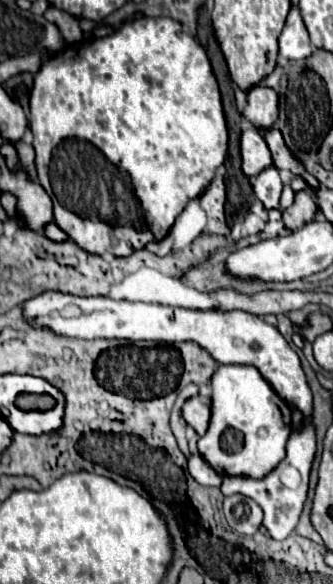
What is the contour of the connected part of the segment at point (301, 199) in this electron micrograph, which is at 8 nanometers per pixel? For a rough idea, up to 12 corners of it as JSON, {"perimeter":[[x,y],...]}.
{"perimeter":[[297,191],[295,203],[283,211],[287,229],[313,221],[315,199],[307,191]]}

